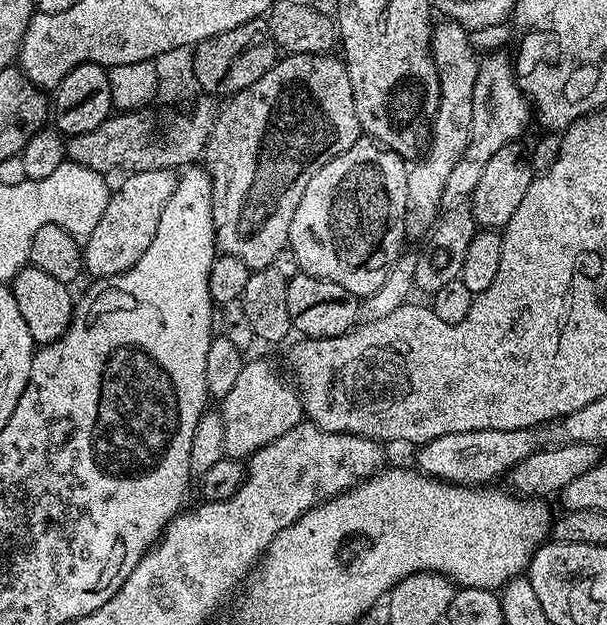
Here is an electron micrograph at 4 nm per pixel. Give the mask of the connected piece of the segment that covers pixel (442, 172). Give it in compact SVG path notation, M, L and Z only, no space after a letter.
M442 18L439 21L434 24L434 33L430 35L430 49L440 78L440 102L434 123L430 126L430 143L421 157L409 165L406 174L408 202L404 210L404 226L411 241L421 241L437 223L443 211L444 186L456 162L460 162L472 130L472 90L476 90L479 57L474 56L474 48L470 45L471 33L467 29L455 20Z

